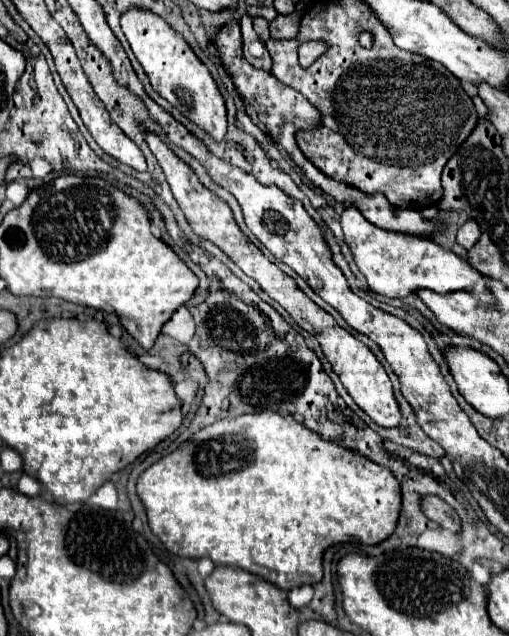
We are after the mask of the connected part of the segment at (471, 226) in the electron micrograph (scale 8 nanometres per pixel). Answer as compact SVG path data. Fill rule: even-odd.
M467 220L459 230L457 230L457 244L461 244L465 250L473 248L477 238L481 236L481 230L477 226L477 220Z

